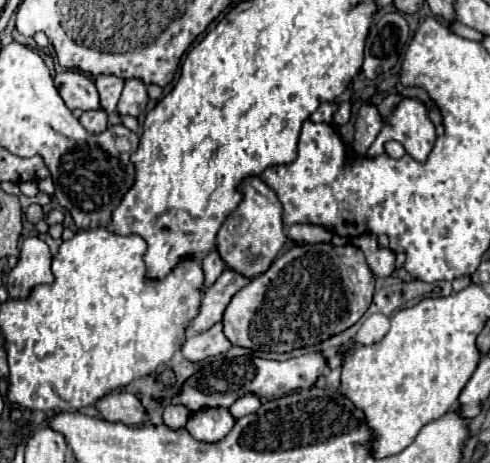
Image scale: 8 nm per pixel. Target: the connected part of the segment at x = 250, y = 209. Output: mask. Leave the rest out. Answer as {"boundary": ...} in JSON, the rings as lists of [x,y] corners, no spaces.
{"boundary":[[[246,177],[238,185],[238,191],[242,193],[242,201],[236,211],[232,211],[222,223],[216,245],[220,257],[230,269],[246,277],[256,277],[272,265],[272,261],[282,253],[282,247],[288,241],[282,227],[282,207],[276,193],[258,177]]]}

